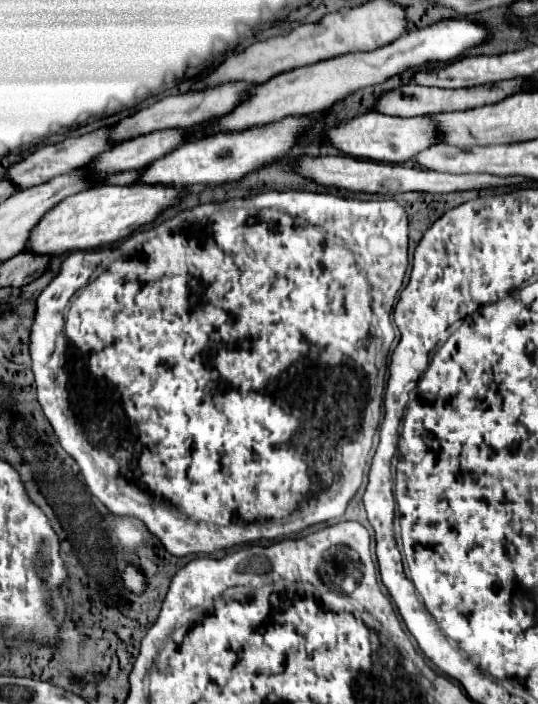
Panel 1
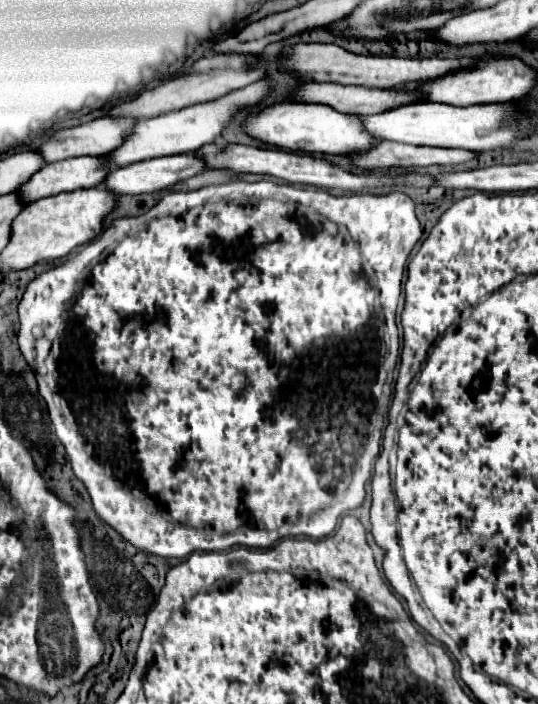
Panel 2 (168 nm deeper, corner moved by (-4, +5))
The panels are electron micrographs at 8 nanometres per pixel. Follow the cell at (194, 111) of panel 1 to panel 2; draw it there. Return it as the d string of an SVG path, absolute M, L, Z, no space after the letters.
M102 116L96 118L92 122L80 124L76 128L68 128L68 130L60 130L56 132L46 144L40 146L40 152L44 154L46 162L58 162L58 160L66 160L66 158L74 158L74 156L104 156L114 152L114 148L118 148L126 136L132 132L132 128L138 124L138 118L120 118L120 116Z

